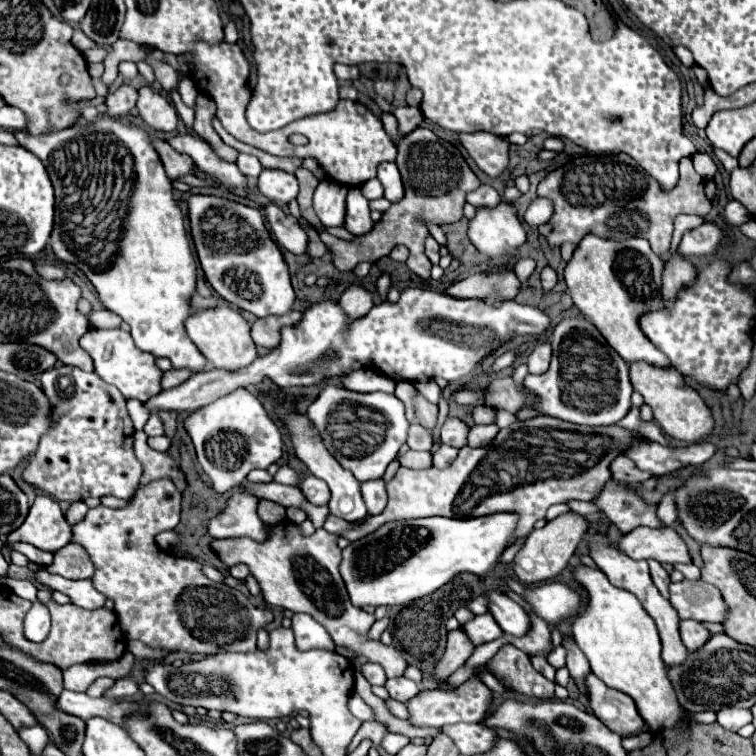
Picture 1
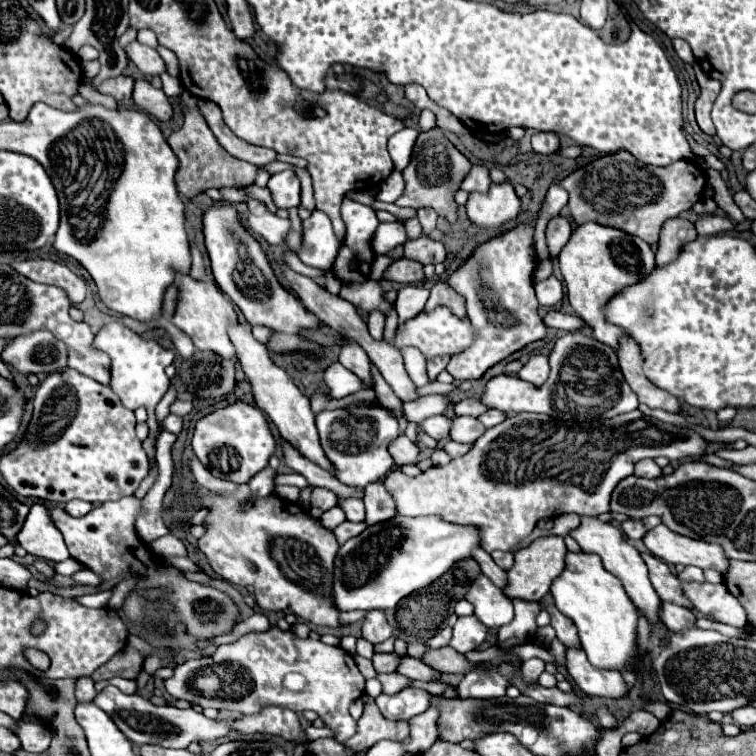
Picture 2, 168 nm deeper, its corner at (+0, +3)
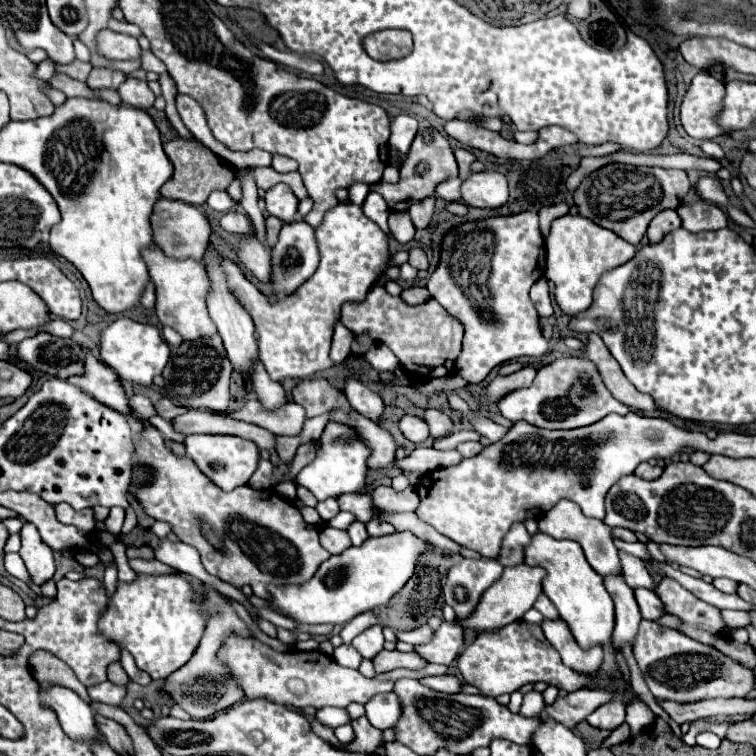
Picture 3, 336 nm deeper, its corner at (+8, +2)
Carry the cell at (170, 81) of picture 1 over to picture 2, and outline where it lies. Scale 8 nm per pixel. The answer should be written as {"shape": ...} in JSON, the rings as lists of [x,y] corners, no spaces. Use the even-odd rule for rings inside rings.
{"shape":[[[137,41],[131,43],[127,47],[127,55],[129,59],[137,65],[137,69],[143,73],[143,75],[161,75],[165,73],[165,63],[163,59],[159,57],[159,53],[151,47],[145,47],[145,45],[139,45]]]}

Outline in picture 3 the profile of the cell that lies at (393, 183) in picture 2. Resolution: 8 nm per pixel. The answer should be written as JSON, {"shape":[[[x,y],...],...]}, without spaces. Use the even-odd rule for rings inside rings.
{"shape":[[[369,192],[365,202],[363,202],[363,212],[369,220],[373,220],[375,224],[379,224],[381,230],[385,230],[389,234],[387,228],[387,218],[389,218],[389,206],[385,204],[385,200],[377,194],[377,192]]]}

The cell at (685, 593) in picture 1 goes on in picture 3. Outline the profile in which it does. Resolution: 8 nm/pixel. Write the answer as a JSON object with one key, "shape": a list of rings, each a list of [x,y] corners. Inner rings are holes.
{"shape":[[[723,610],[721,614],[725,616],[725,622],[729,624],[729,628],[739,628],[739,626],[749,626],[749,624],[751,624],[749,612],[741,612],[741,610]]]}

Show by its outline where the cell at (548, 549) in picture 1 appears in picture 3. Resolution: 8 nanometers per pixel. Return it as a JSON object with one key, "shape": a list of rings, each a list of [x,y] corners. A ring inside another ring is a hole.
{"shape":[[[519,564],[517,568],[505,568],[501,578],[497,582],[493,582],[493,586],[489,586],[489,590],[483,592],[473,614],[469,614],[465,620],[459,620],[461,628],[473,630],[475,634],[481,634],[481,632],[495,632],[511,622],[521,620],[523,614],[529,608],[533,608],[533,602],[541,594],[541,580],[543,578],[545,578],[545,570],[537,568],[537,566],[529,568],[527,564]]]}

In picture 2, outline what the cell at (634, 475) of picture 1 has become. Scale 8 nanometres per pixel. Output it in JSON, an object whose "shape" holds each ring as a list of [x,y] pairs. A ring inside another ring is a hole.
{"shape":[[[641,459],[635,463],[635,471],[633,475],[637,477],[647,477],[647,479],[655,479],[661,475],[661,467],[653,461],[653,459]]]}

